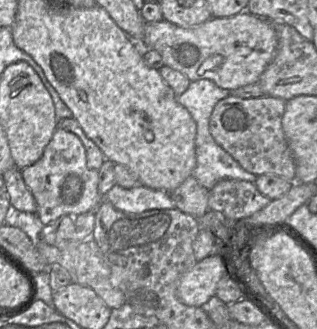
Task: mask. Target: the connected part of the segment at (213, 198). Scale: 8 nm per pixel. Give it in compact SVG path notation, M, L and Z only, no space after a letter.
M225 179L209 190L209 209L229 221L245 219L270 201L248 181Z

